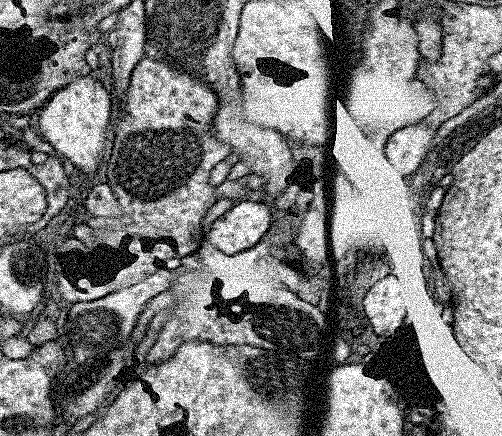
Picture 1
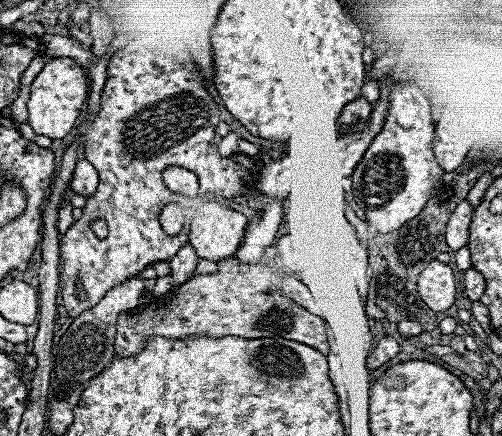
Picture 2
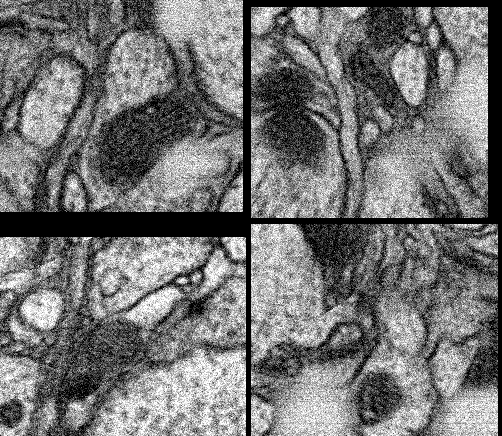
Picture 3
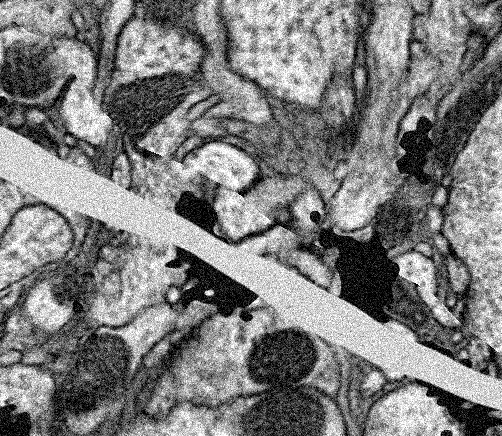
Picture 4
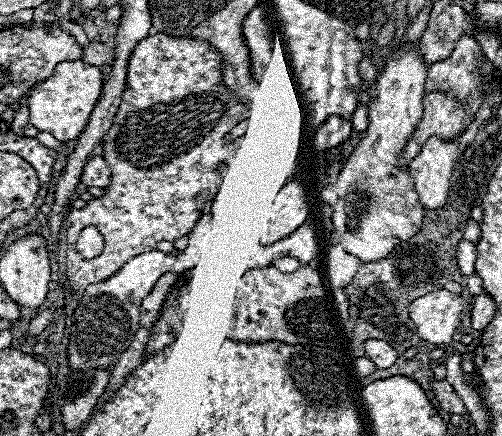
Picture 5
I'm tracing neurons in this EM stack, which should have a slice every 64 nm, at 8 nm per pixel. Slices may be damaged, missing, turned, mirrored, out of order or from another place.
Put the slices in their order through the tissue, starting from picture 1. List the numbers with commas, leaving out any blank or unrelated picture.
1, 4, 5, 3, 2

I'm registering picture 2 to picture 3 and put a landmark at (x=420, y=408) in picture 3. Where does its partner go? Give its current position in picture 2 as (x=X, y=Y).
(x=421, y=187)

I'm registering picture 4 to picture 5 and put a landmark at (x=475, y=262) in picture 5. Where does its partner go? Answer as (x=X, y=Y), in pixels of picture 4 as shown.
(x=439, y=225)

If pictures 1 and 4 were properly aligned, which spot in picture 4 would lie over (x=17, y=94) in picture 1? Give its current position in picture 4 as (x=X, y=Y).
(x=36, y=84)

